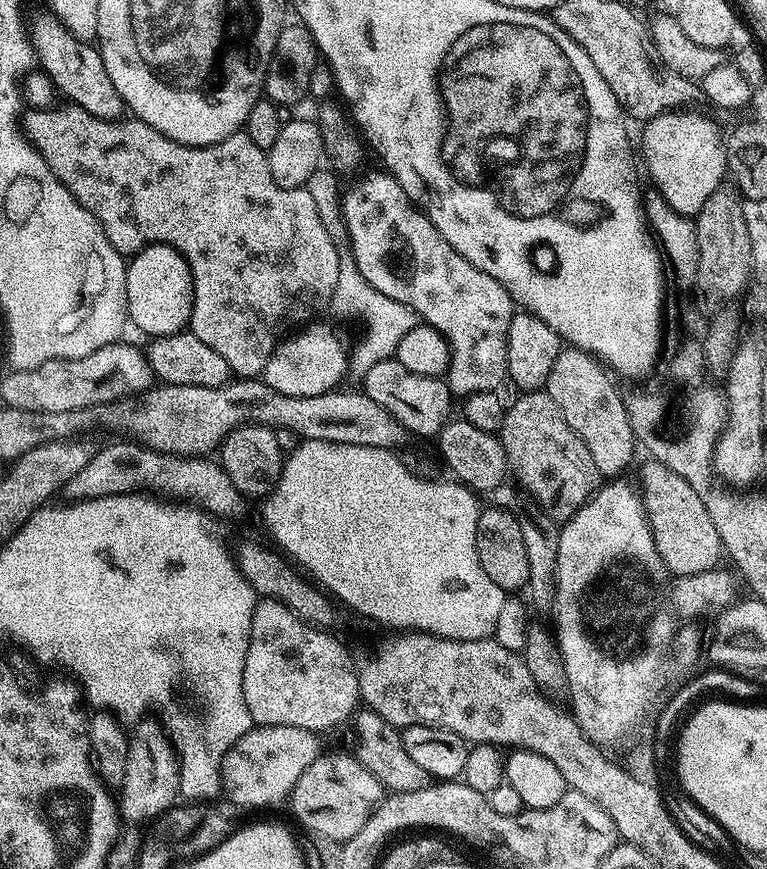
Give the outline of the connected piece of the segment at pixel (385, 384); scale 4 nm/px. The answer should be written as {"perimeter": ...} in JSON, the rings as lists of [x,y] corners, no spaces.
{"perimeter":[[[395,358],[375,363],[364,371],[362,380],[364,380],[363,392],[370,398],[374,398],[374,402],[378,402],[382,410],[390,410],[390,414],[398,418],[405,433],[412,435],[413,432],[416,436],[435,437],[453,415],[451,412],[454,393],[448,387],[447,379],[426,374],[413,374]]]}

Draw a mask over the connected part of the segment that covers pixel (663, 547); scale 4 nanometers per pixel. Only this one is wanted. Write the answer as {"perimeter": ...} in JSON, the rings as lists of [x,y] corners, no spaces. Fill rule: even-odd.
{"perimeter":[[[649,459],[647,463],[644,488],[642,484],[644,509],[654,546],[658,546],[658,554],[662,554],[662,562],[666,562],[669,573],[673,577],[702,574],[702,570],[717,567],[726,556],[724,543],[714,522],[710,522],[710,514],[706,514],[706,506],[702,506],[702,498],[698,498],[698,494],[690,490],[690,482],[674,474],[670,466],[662,466],[662,462],[654,459]]]}

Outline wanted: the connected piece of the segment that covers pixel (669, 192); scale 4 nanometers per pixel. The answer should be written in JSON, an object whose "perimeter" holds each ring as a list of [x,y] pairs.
{"perimeter":[[[677,110],[654,117],[643,125],[644,137],[640,140],[641,146],[644,147],[644,160],[648,163],[648,172],[652,175],[651,183],[662,194],[662,198],[666,198],[666,202],[674,211],[689,218],[697,216],[702,210],[706,198],[710,198],[710,194],[721,189],[723,184],[720,183],[726,180],[728,171],[728,163],[724,153],[725,137],[722,132],[720,136],[719,130],[716,129],[712,121],[694,113]]]}

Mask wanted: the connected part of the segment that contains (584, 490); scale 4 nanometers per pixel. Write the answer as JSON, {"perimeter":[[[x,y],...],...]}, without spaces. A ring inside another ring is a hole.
{"perimeter":[[[547,390],[525,392],[507,405],[498,437],[508,456],[511,473],[520,478],[524,490],[539,502],[542,510],[558,522],[572,516],[588,501],[601,483],[600,472],[586,450],[586,442],[570,430],[570,422],[562,418],[558,402]]]}

